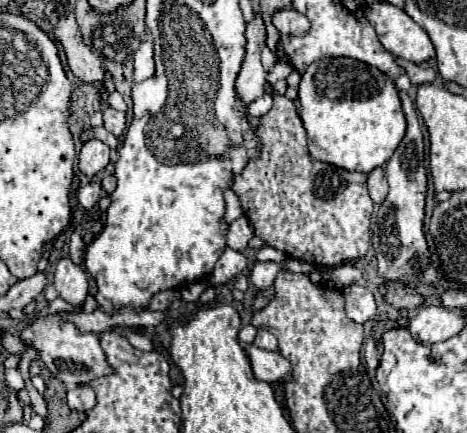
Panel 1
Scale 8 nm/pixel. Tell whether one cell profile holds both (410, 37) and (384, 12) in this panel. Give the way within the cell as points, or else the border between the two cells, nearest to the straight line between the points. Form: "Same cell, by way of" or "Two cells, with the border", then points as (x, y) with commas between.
Same cell, by way of (395, 27)

